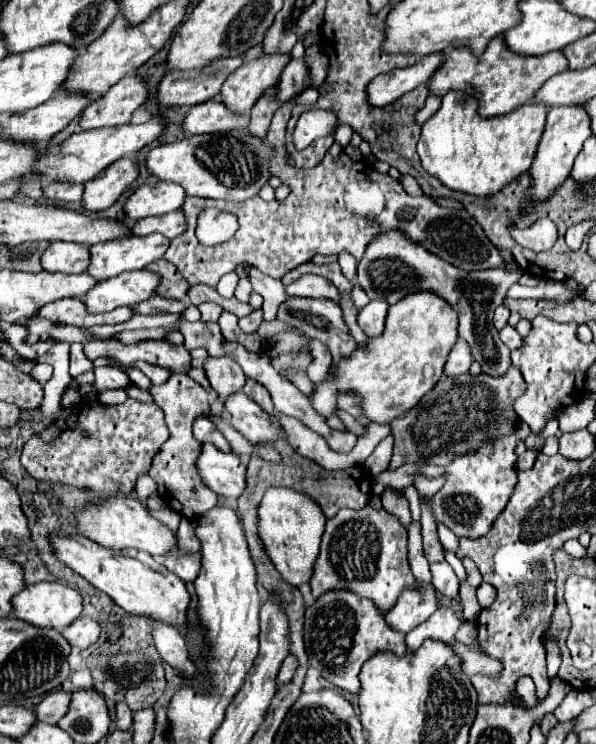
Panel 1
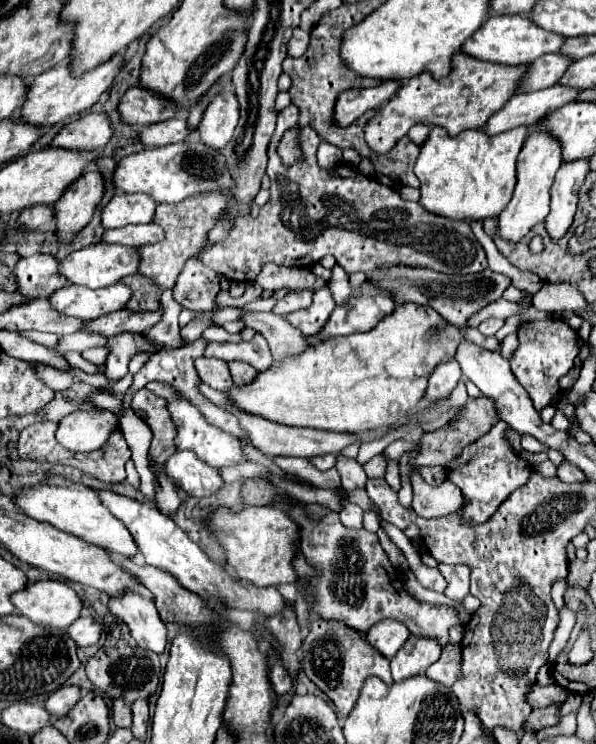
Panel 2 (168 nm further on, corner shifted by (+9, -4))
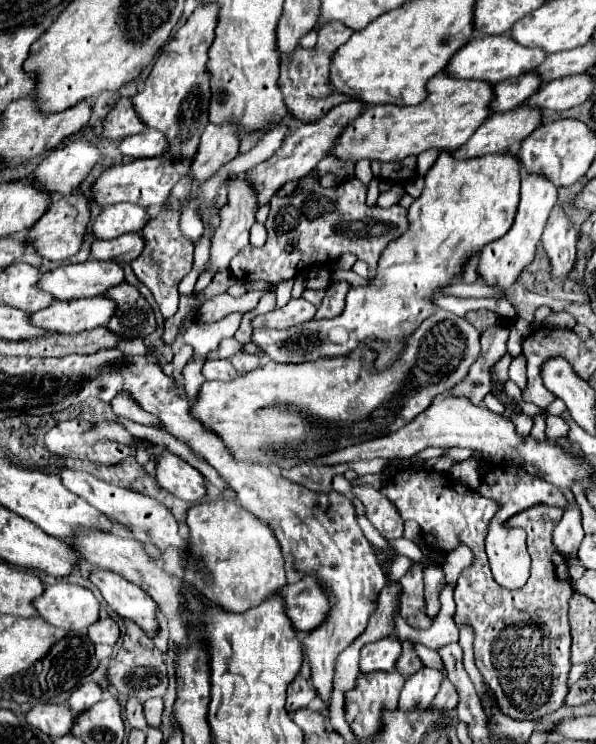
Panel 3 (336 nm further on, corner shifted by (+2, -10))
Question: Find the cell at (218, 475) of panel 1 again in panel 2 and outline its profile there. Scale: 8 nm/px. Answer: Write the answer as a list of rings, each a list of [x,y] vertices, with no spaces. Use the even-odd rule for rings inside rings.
[[[177,452],[165,464],[165,472],[189,494],[189,496],[213,496],[223,488],[223,480],[217,468],[209,468],[203,460],[197,460],[193,452]]]

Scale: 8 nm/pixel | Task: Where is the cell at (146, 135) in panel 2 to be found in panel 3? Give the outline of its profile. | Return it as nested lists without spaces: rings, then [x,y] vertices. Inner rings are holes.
[[[146,128],[140,134],[128,136],[120,142],[118,150],[122,152],[122,156],[126,160],[134,160],[134,158],[152,158],[152,156],[160,156],[166,150],[166,138],[164,134],[160,134],[158,130]]]

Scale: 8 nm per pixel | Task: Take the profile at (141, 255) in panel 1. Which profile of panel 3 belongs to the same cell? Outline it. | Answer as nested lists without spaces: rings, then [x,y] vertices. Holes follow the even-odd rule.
[[[86,260],[82,264],[60,266],[40,276],[40,290],[54,296],[54,300],[78,300],[104,294],[108,288],[124,282],[124,270],[120,264],[104,260]]]

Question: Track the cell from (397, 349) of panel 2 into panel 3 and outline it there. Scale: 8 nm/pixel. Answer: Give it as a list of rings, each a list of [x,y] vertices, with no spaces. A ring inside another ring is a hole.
[[[438,310],[408,338],[404,354],[384,372],[374,370],[378,354],[366,346],[354,350],[350,356],[322,358],[304,364],[276,364],[268,360],[252,372],[236,376],[232,382],[204,382],[192,404],[192,418],[202,422],[206,430],[218,434],[236,460],[256,462],[278,474],[278,470],[316,462],[330,452],[384,436],[412,422],[416,414],[432,404],[432,398],[450,390],[468,374],[468,368],[480,356],[478,338],[480,332],[466,318]]]

